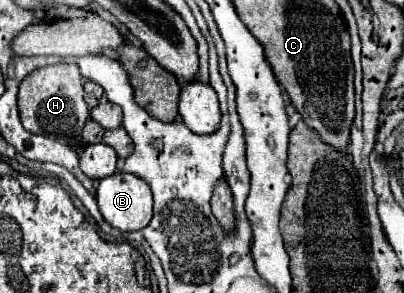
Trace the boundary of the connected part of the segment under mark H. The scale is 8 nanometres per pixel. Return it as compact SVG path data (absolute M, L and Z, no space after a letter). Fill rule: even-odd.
M54 64L28 74L18 92L18 110L22 126L32 134L42 134L68 144L76 152L86 146L82 126L88 120L88 106L82 98L82 76L76 64Z

